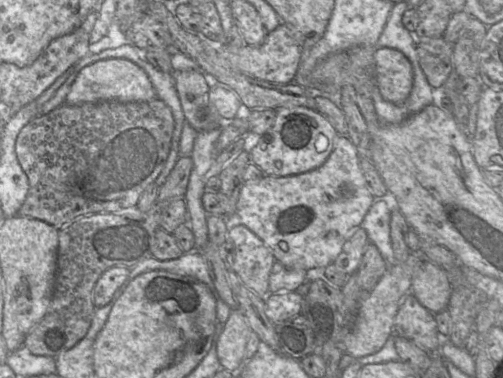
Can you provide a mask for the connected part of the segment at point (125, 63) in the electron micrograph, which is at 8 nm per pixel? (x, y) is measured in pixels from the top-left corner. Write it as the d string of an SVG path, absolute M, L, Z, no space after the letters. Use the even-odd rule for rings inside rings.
M112 58L96 61L83 67L71 85L64 103L77 105L98 101L136 102L156 98L155 89L142 68L128 59Z

